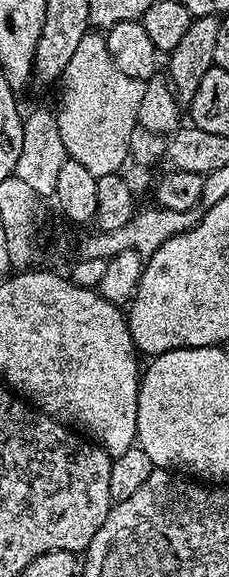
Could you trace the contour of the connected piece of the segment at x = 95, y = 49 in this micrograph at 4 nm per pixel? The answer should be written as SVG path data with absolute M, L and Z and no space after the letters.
M99 32L82 35L70 63L66 63L60 74L60 102L54 106L54 114L67 156L82 163L90 175L97 178L123 170L124 160L127 162L130 157L131 132L138 119L144 86L145 82L130 79L130 75L118 71Z

